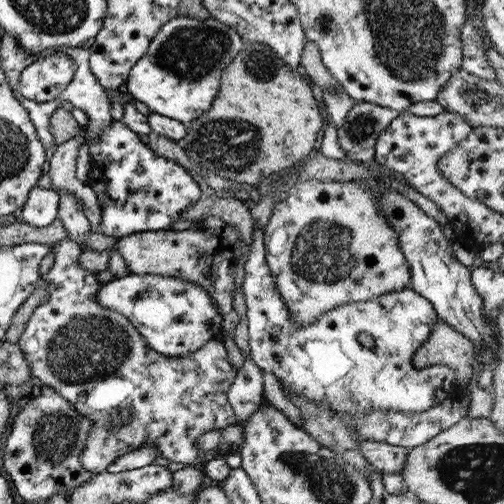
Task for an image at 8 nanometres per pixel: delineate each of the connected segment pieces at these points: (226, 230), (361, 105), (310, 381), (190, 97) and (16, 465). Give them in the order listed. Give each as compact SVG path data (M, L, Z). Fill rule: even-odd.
M209 214L194 221L191 228L185 230L143 231L119 237L115 241L114 249L119 252L129 273L179 278L203 287L213 301L217 313L221 315L221 332L217 338L223 340L225 335L233 336L239 321L232 306L233 272L241 253L245 252L244 246L233 224L225 223L223 219Z
M355 102L344 124L336 130L344 156L355 162L372 160L377 136L398 114L373 103Z
M253 228L250 254L243 266L244 276L241 284L246 308L248 346L253 363L259 370L271 372L283 392L291 391L301 395L303 399L319 403L321 407L329 407L339 420L343 413L347 413L351 417L351 423L355 421L355 417L365 415L369 409L420 413L450 398L454 374L448 366L430 365L418 369L412 363L413 354L427 340L438 318L428 300L414 290L405 288L366 301L345 303L321 313L309 325L295 325L289 309L279 296L275 279L264 258L264 250L263 230ZM360 332L371 335L373 348L365 348L357 342Z
M177 16L165 22L154 34L142 58L131 67L125 88L132 98L145 104L149 112L187 124L205 114L219 90L219 76L242 48L243 40L229 26L208 17L205 20Z
M36 391L21 410L13 414L1 462L15 492L27 502L47 501L56 495L67 495L94 474L80 466L81 448L93 421L73 408L65 398L53 391Z

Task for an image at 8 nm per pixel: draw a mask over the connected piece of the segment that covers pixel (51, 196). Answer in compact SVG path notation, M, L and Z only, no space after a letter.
M35 186L29 190L21 206L21 221L43 229L56 219L58 204L59 196L55 190Z

